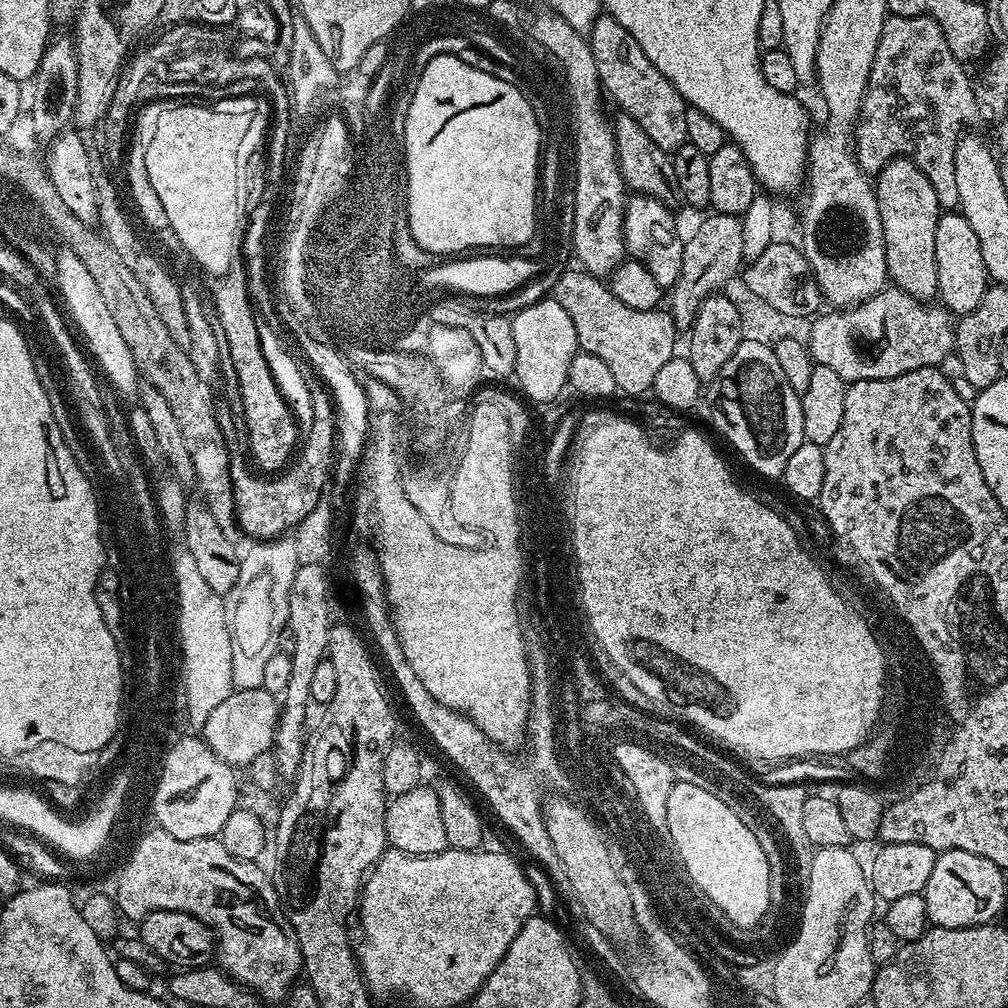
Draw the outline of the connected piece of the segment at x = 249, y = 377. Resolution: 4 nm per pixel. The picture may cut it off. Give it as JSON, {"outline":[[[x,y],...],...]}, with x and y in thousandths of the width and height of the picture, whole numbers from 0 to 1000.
{"outline":[[[230,266],[230,270],[226,270],[226,274],[218,274],[218,278],[210,278],[210,286],[214,286],[214,291],[208,294],[212,317],[224,346],[225,360],[226,357],[230,360],[230,369],[234,372],[234,389],[238,392],[236,409],[242,413],[243,427],[246,428],[245,451],[251,461],[254,459],[259,464],[259,469],[277,469],[287,463],[300,428],[260,351],[256,326],[250,324],[250,310],[246,310],[246,298],[242,296],[242,278],[238,278],[238,266]]]}

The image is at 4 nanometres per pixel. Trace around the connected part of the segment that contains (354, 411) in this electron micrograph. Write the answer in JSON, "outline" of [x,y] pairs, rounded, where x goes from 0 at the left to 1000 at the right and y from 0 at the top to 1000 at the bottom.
{"outline":[[[308,332],[296,333],[292,336],[294,344],[298,344],[297,352],[310,360],[309,368],[317,374],[325,384],[325,390],[329,393],[329,404],[333,407],[333,454],[331,457],[331,480],[341,484],[350,479],[351,469],[357,456],[361,452],[361,445],[365,440],[365,426],[368,423],[368,409],[365,406],[364,391],[356,374],[341,353],[329,353],[325,345],[319,341],[310,341],[311,334]]]}

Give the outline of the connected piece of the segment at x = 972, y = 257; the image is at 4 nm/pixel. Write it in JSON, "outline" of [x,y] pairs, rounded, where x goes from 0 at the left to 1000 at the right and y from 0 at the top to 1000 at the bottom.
{"outline":[[[940,208],[931,216],[931,229],[927,231],[927,256],[931,260],[931,298],[939,306],[945,314],[951,315],[962,312],[974,300],[974,292],[982,285],[978,260],[974,260],[974,243],[970,241],[970,235],[958,220],[958,216],[951,208]]]}

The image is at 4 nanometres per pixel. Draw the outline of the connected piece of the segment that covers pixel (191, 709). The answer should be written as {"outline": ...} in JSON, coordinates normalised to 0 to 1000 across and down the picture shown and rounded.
{"outline":[[[179,544],[171,558],[171,577],[175,581],[177,609],[175,629],[179,631],[181,645],[181,672],[179,678],[184,683],[186,717],[200,722],[209,705],[222,696],[232,685],[231,666],[226,618],[223,617],[221,590],[209,584],[197,568],[192,552],[186,545]]]}

